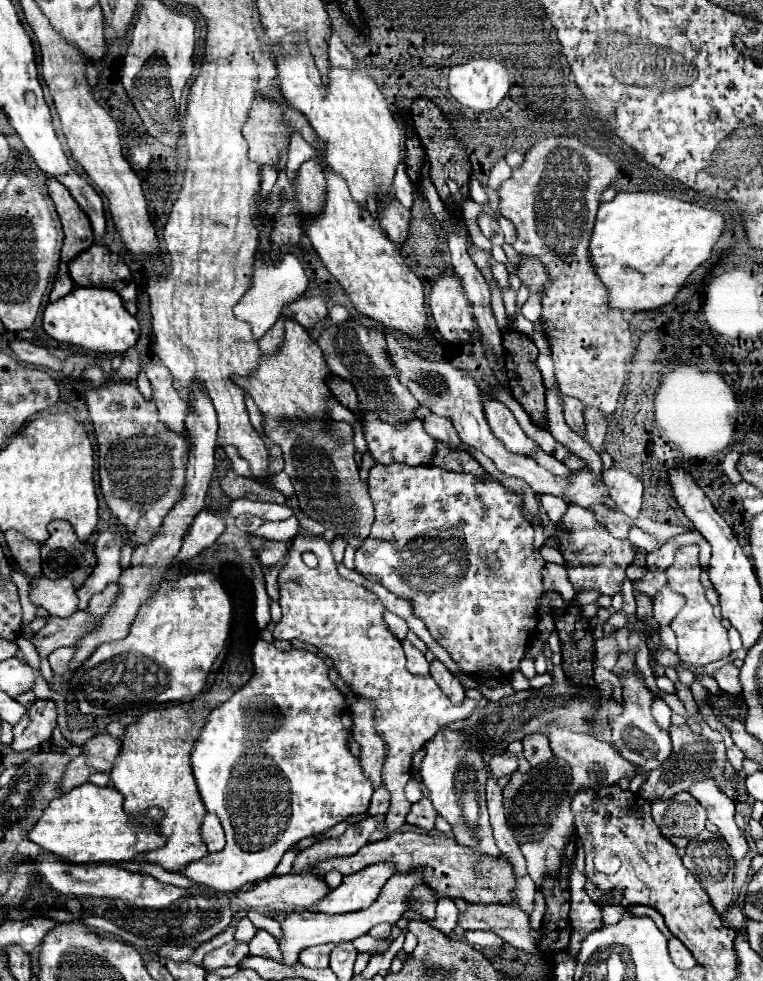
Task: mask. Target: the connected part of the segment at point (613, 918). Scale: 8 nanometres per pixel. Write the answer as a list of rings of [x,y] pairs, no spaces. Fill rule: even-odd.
[[[602,906],[604,912],[604,924],[616,924],[624,912],[624,908],[620,906]]]

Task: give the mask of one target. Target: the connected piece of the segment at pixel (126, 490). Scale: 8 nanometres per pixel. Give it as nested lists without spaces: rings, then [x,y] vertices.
[[[84,380],[86,404],[98,440],[100,488],[108,508],[132,534],[130,544],[146,544],[158,536],[162,520],[170,508],[184,496],[186,484],[186,436],[170,432],[158,420],[154,398],[146,400],[134,384],[112,382],[94,386]]]

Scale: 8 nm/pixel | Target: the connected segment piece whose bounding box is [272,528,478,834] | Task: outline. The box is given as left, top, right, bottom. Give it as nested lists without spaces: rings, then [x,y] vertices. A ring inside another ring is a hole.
[[[306,528],[296,534],[286,556],[286,566],[278,574],[278,584],[282,620],[272,630],[274,638],[300,640],[316,646],[334,660],[336,670],[340,672],[342,680],[354,690],[354,694],[376,700],[376,730],[388,744],[382,780],[390,792],[390,810],[384,824],[388,834],[394,834],[406,822],[412,806],[404,796],[404,788],[410,778],[412,756],[428,738],[438,732],[440,726],[466,720],[478,706],[478,700],[466,696],[460,706],[450,704],[450,698],[438,688],[438,684],[434,684],[434,678],[430,674],[414,676],[406,670],[402,644],[382,620],[382,602],[374,592],[362,592],[362,586],[338,574],[334,556],[330,552],[330,542],[324,536],[312,534]],[[306,550],[314,550],[318,556],[316,568],[308,568],[302,562],[302,552]]]

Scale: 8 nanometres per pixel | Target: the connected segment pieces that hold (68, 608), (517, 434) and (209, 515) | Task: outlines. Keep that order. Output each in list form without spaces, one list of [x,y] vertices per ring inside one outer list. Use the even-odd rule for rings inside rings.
[[[34,578],[30,598],[36,606],[46,608],[52,616],[68,618],[78,610],[78,596],[70,578]]]
[[[486,396],[486,398],[482,398],[482,406],[484,406],[484,414],[486,414],[486,420],[488,420],[492,432],[504,442],[504,446],[510,452],[518,452],[524,456],[530,456],[534,452],[534,448],[538,444],[522,432],[514,414],[502,402]]]
[[[202,510],[188,534],[184,536],[182,540],[182,548],[174,560],[174,564],[180,564],[180,562],[186,562],[186,560],[192,560],[194,556],[198,556],[204,548],[208,548],[210,544],[216,542],[216,538],[226,530],[226,522],[222,518],[218,518],[214,512],[208,512],[208,510]]]

